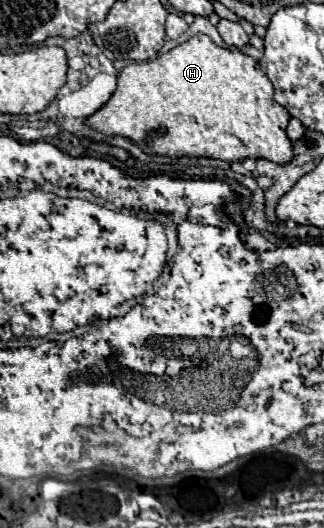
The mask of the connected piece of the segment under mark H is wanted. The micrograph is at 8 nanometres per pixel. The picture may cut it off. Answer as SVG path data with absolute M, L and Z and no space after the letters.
M192 36L188 42L170 52L146 60L132 62L118 74L118 88L112 98L88 118L88 126L104 134L120 134L138 144L144 152L164 156L208 156L226 162L244 158L268 158L286 164L294 156L292 142L286 134L290 114L274 102L274 86L260 64L238 48L216 46L208 36Z

